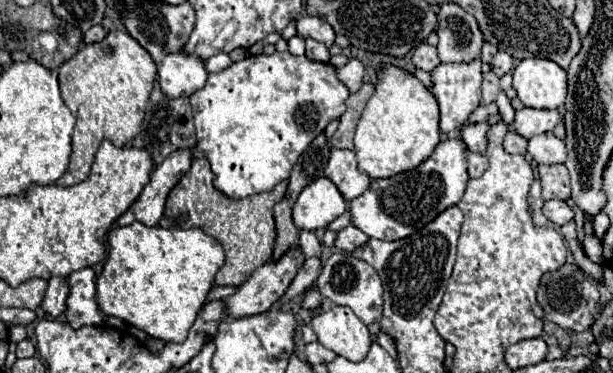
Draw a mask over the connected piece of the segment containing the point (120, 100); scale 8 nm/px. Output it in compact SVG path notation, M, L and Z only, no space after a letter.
M123 30L109 32L101 42L87 44L59 68L61 96L77 118L77 124L73 132L71 164L55 182L57 186L73 186L89 176L103 138L109 138L115 146L123 146L139 134L155 76L157 66L151 54Z

